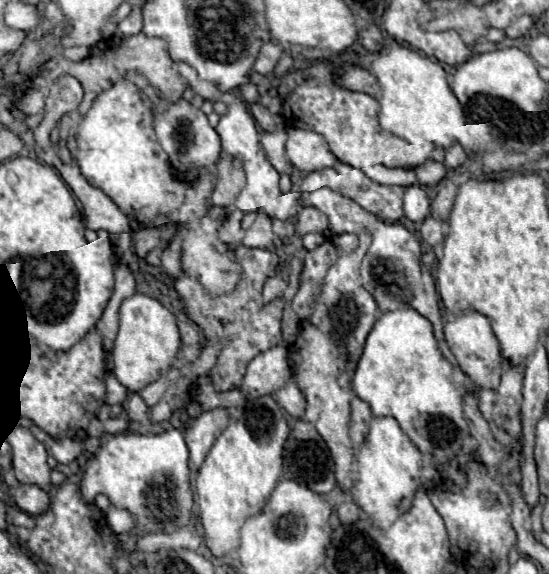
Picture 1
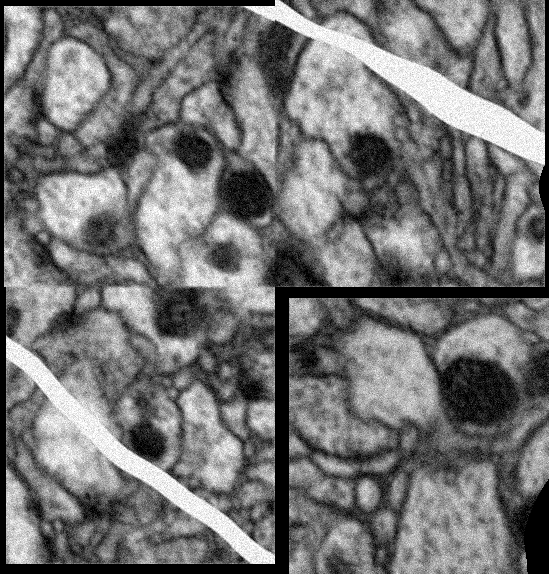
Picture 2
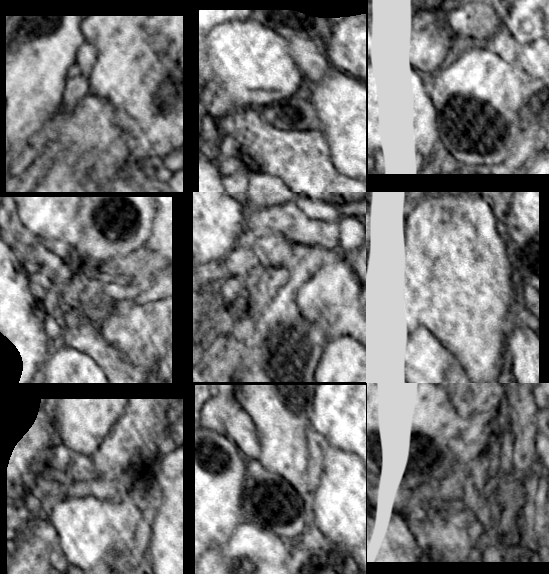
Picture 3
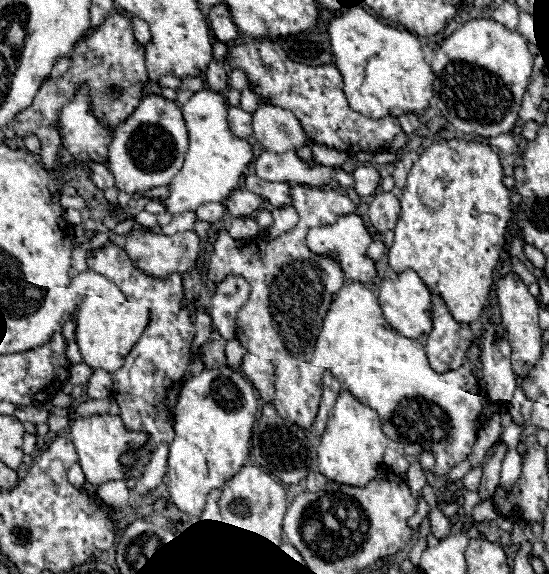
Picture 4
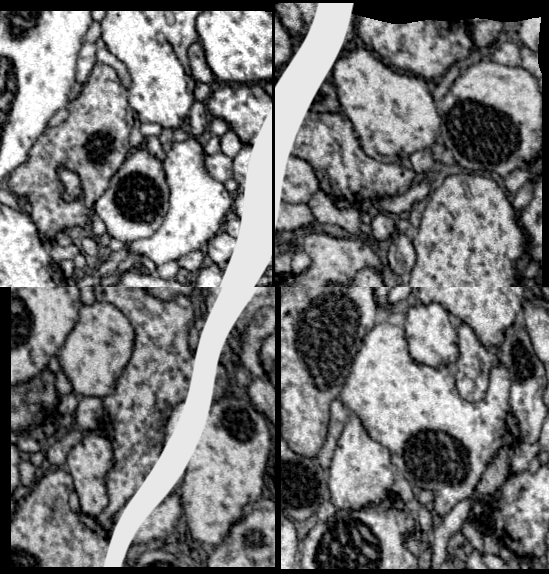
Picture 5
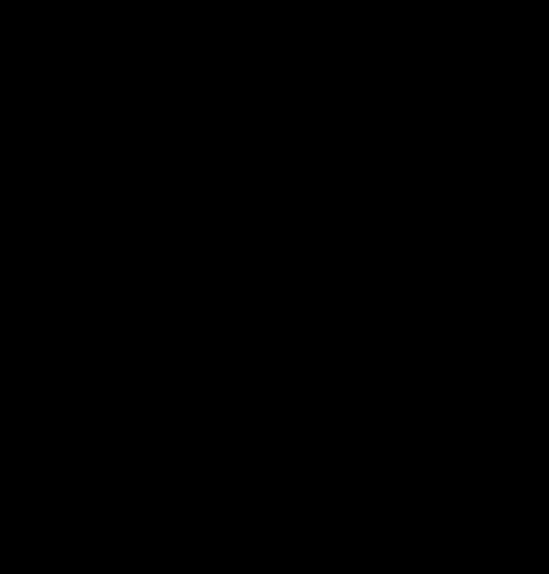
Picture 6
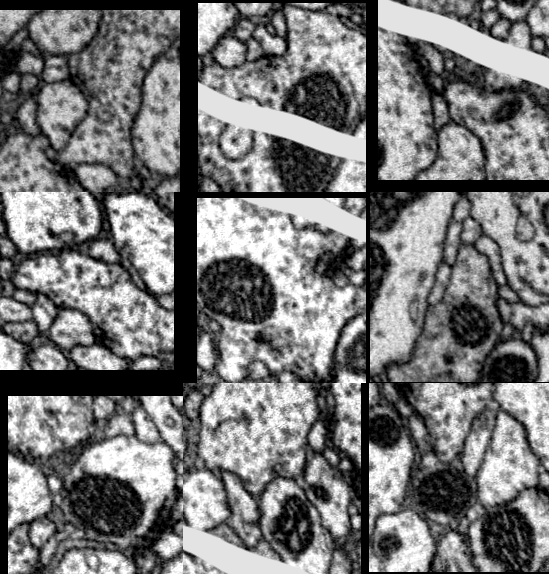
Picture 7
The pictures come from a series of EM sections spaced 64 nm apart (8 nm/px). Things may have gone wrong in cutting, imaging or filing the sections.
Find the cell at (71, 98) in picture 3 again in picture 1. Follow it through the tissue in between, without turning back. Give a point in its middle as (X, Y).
(134, 24)

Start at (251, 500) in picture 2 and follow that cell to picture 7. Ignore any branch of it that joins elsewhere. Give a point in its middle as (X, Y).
(230, 52)

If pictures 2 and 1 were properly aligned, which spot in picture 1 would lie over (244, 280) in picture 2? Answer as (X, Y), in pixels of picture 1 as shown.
(301, 550)

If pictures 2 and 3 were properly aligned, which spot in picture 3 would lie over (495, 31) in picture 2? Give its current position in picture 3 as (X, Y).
(512, 371)

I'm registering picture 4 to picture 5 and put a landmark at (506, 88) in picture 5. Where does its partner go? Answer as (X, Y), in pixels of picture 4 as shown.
(500, 47)

